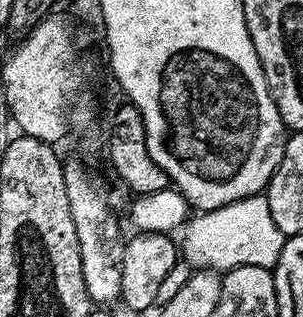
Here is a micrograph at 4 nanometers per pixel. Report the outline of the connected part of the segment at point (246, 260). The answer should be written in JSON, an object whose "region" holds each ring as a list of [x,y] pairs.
{"region":[[[264,195],[247,197],[232,205],[223,205],[220,209],[201,212],[183,226],[183,233],[183,260],[196,269],[217,271],[243,265],[272,269],[278,263],[286,240],[284,233],[278,231],[274,223],[274,215],[270,215],[270,203]]]}

